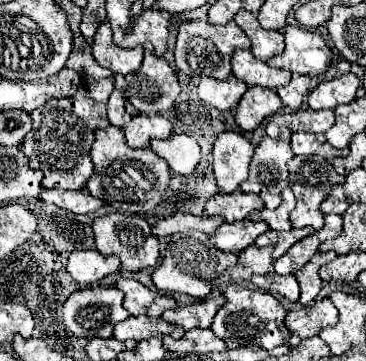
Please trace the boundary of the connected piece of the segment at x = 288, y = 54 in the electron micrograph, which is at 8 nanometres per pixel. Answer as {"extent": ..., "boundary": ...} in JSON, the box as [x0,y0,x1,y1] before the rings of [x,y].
{"extent":[267,27,333,77],"boundary":[[[285,27],[283,37],[285,37],[285,51],[269,59],[267,61],[269,67],[281,67],[309,77],[321,75],[329,69],[333,53],[317,33],[299,27]]]}

